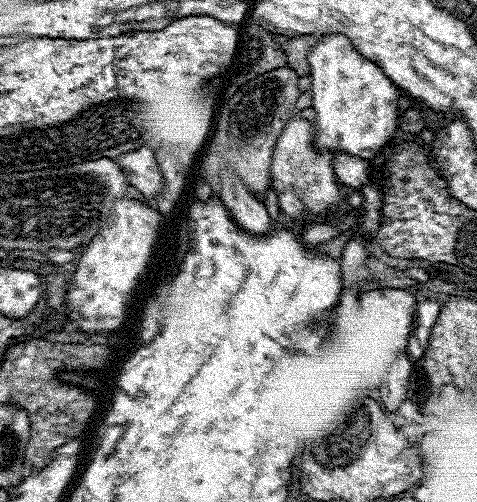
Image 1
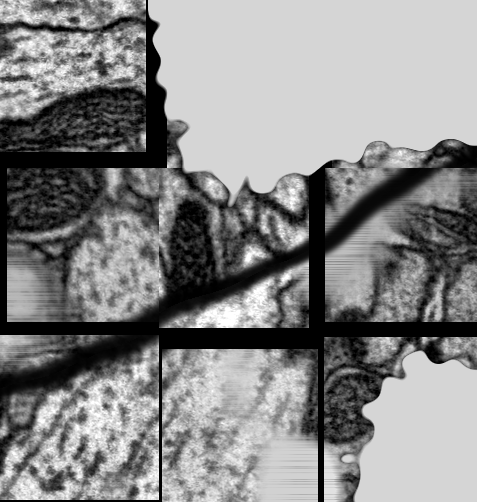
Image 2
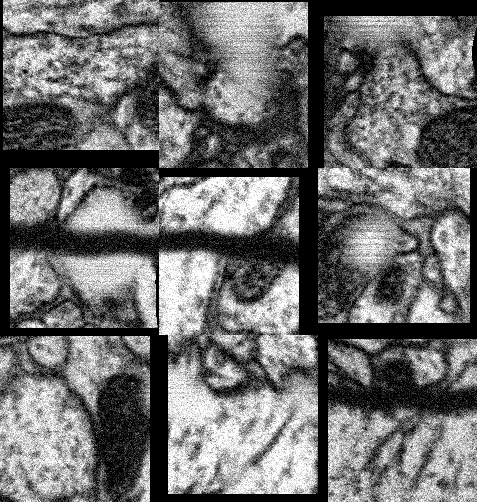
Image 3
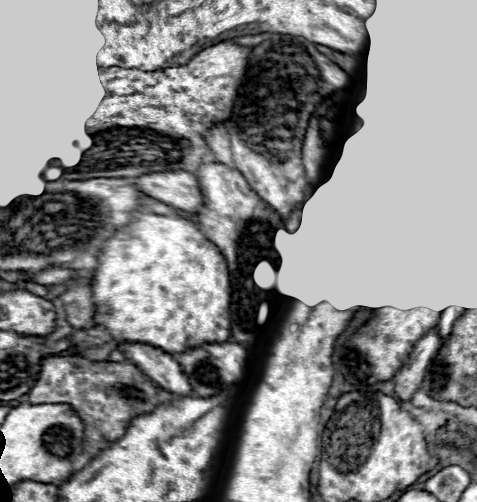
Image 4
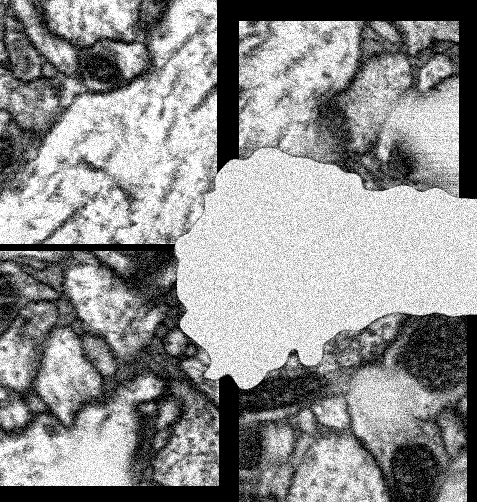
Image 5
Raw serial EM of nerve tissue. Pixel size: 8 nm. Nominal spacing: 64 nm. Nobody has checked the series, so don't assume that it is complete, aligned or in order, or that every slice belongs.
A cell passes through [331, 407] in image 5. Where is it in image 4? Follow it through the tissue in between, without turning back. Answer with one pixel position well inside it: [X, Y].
[178, 191]

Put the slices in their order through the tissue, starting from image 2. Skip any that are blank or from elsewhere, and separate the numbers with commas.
2, 1, 4, 3, 5

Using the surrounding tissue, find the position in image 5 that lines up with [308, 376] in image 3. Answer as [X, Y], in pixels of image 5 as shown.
[101, 418]

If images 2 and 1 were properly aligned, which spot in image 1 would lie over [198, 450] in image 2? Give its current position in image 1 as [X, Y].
[180, 458]

